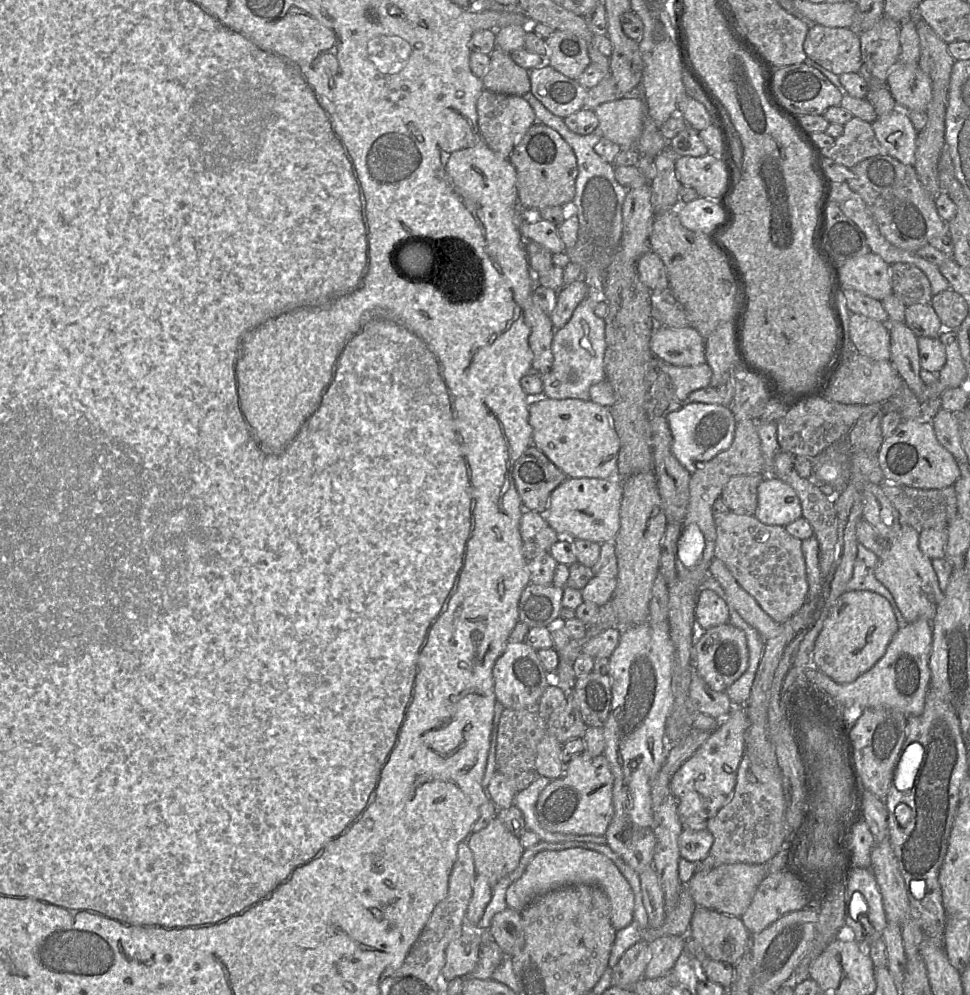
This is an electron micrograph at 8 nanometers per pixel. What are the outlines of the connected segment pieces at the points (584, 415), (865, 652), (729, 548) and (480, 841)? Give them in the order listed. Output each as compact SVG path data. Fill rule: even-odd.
M531 397L532 443L568 478L607 479L616 476L621 442L610 408L591 400Z
M868 590L845 591L817 637L812 662L837 683L854 682L883 657L898 629L895 613L885 597Z
M729 511L714 518L714 557L727 566L738 584L774 621L786 622L801 608L808 593L802 540L790 535L784 526L763 524L754 515Z
M497 817L484 829L471 833L466 842L473 854L476 875L485 876L491 888L517 868L524 852L519 837L512 834Z

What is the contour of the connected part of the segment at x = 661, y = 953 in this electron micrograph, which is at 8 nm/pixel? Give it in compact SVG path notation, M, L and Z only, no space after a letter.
M665 935L649 942L650 959L644 977L656 979L670 972L685 944L686 937L678 935Z

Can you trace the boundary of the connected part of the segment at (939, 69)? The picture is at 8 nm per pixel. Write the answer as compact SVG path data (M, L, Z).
M916 18L920 57L918 65L932 81L932 88L948 88L954 59L932 28L921 18Z

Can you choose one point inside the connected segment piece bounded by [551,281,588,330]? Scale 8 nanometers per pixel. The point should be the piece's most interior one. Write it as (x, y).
(569, 297)

